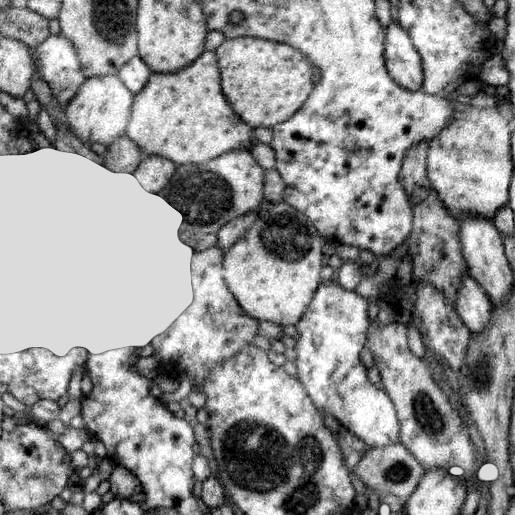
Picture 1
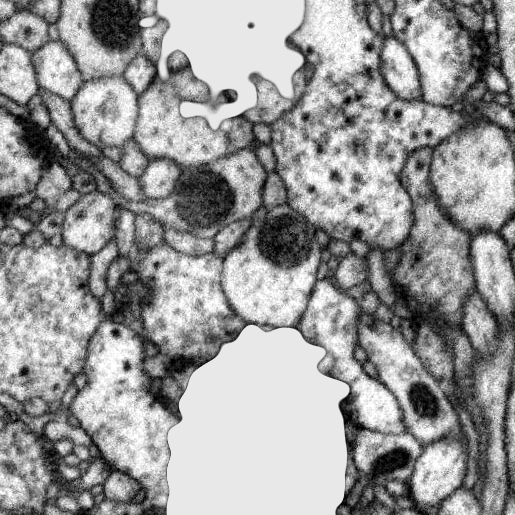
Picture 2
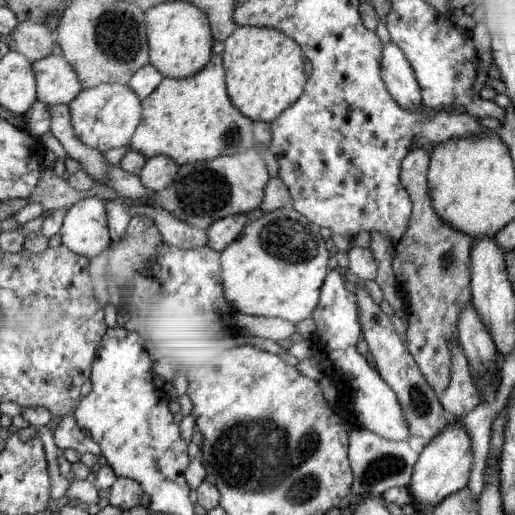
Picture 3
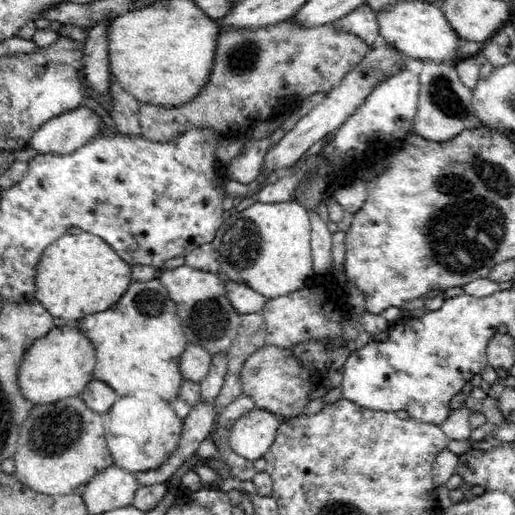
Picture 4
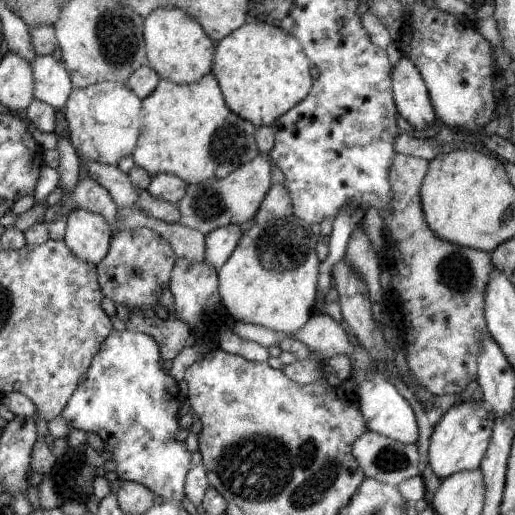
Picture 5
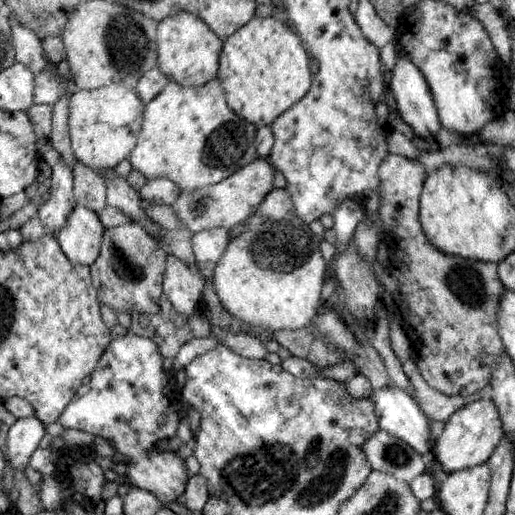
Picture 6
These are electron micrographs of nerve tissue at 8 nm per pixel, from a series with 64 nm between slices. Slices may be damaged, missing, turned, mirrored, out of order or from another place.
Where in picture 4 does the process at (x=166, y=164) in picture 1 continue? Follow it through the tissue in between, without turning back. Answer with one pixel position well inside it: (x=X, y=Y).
(x=194, y=364)

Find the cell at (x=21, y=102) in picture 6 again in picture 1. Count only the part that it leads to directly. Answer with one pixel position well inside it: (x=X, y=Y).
(x=11, y=64)

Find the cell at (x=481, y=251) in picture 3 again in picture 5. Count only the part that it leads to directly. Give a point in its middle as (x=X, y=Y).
(x=508, y=318)

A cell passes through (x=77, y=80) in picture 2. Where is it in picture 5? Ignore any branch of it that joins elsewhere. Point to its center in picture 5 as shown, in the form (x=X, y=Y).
(x=52, y=83)

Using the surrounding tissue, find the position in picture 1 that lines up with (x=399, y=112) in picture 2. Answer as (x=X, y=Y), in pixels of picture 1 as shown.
(x=402, y=108)

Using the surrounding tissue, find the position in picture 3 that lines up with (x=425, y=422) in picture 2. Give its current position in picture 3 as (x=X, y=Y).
(x=421, y=427)

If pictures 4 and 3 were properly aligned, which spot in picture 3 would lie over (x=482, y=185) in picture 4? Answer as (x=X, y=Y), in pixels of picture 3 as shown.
(x=301, y=475)

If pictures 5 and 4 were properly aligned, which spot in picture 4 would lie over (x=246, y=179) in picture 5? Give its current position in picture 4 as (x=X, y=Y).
(x=183, y=286)

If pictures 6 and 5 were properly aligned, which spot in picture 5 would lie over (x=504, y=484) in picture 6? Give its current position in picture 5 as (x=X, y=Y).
(x=501, y=484)

